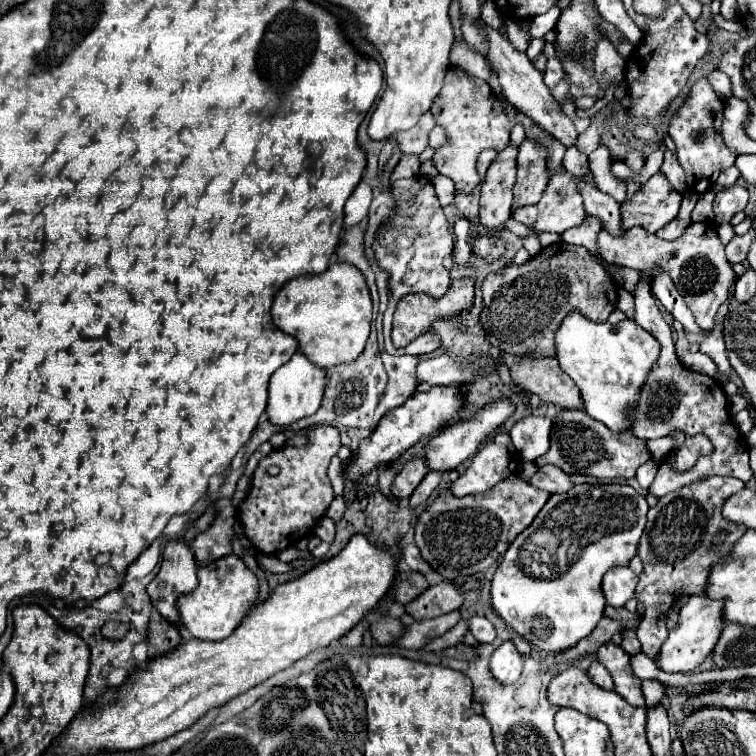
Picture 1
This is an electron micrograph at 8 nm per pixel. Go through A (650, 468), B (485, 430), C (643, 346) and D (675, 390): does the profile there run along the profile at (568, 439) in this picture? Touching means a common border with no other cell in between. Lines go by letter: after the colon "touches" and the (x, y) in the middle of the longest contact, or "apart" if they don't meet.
A: touches (640, 465)
B: apart
C: touches (603, 423)
D: touches (636, 435)

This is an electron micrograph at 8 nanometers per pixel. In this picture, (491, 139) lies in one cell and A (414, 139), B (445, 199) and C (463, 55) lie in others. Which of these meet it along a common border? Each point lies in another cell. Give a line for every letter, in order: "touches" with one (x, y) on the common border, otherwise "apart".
A: touches (432, 117)
B: touches (451, 180)
C: touches (469, 74)

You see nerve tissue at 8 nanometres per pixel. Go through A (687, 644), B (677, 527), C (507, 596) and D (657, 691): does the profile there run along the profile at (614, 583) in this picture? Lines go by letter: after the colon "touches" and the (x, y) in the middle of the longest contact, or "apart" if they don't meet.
A: apart
B: touches (636, 586)
C: touches (603, 577)
D: apart

